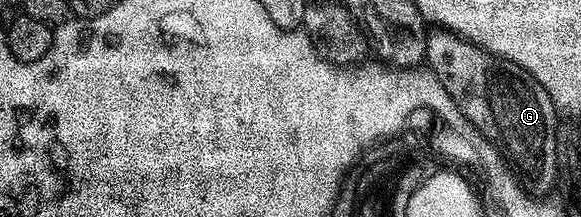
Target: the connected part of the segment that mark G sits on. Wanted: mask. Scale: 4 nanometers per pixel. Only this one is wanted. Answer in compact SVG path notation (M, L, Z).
M443 27L427 32L424 61L474 128L504 154L519 182L531 194L546 195L542 193L548 192L553 185L555 188L560 113L548 91L544 91L544 87L540 87L524 67L505 61L503 57L481 49Z

